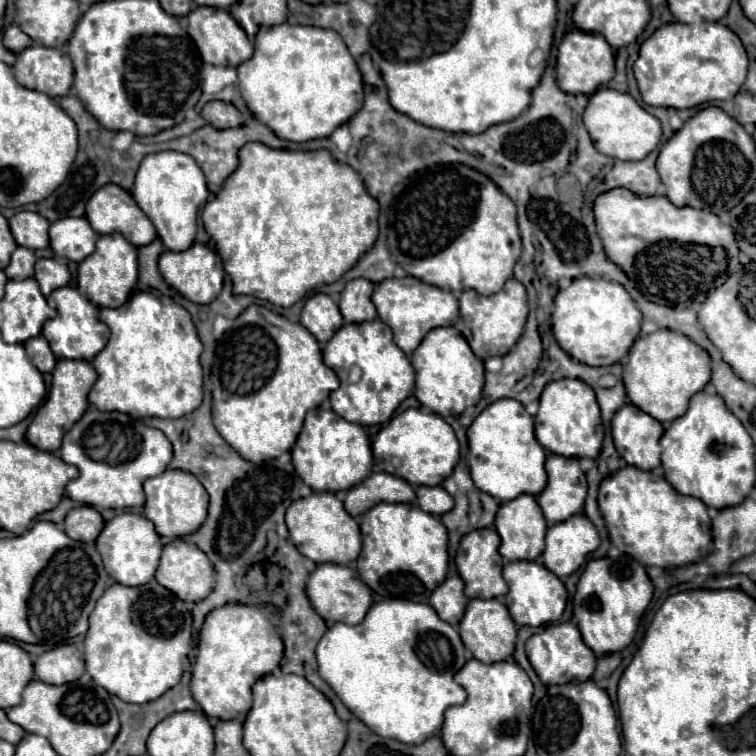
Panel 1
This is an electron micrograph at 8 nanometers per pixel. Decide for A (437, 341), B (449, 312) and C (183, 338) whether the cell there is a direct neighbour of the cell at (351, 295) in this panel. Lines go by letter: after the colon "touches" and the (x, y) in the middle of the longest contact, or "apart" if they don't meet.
A: apart
B: touches (373, 302)
C: apart

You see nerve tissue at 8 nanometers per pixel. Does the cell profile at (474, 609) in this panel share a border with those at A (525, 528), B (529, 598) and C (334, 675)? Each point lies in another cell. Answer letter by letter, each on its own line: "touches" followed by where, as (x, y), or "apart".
A: apart
B: touches (509, 613)
C: touches (462, 642)

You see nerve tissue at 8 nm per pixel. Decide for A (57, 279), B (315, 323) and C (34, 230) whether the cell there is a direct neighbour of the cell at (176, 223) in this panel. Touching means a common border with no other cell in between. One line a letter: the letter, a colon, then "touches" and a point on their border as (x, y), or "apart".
A: apart
B: apart
C: apart

